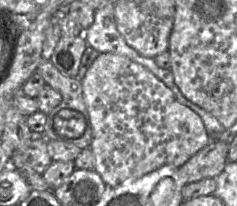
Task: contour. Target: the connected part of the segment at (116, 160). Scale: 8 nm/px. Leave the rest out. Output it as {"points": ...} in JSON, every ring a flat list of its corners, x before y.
{"points":[[110,52,99,54,81,85,92,127,90,149,95,159,94,170,110,188,134,181,166,164,181,167,210,143,201,118,178,102,173,92,152,72,126,56]]}

